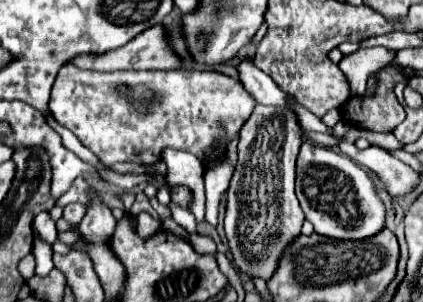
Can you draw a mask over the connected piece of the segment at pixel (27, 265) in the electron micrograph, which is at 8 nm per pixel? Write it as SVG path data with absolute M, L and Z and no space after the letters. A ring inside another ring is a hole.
M34 254L24 256L24 258L20 260L20 264L18 264L18 270L20 270L20 274L22 274L22 278L24 278L24 280L30 280L30 278L34 276L34 268L36 268Z

